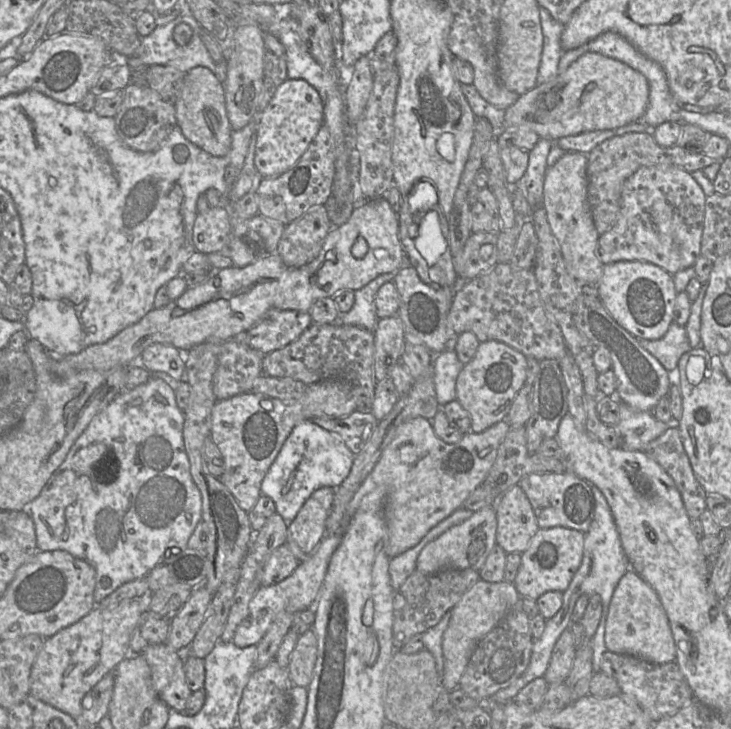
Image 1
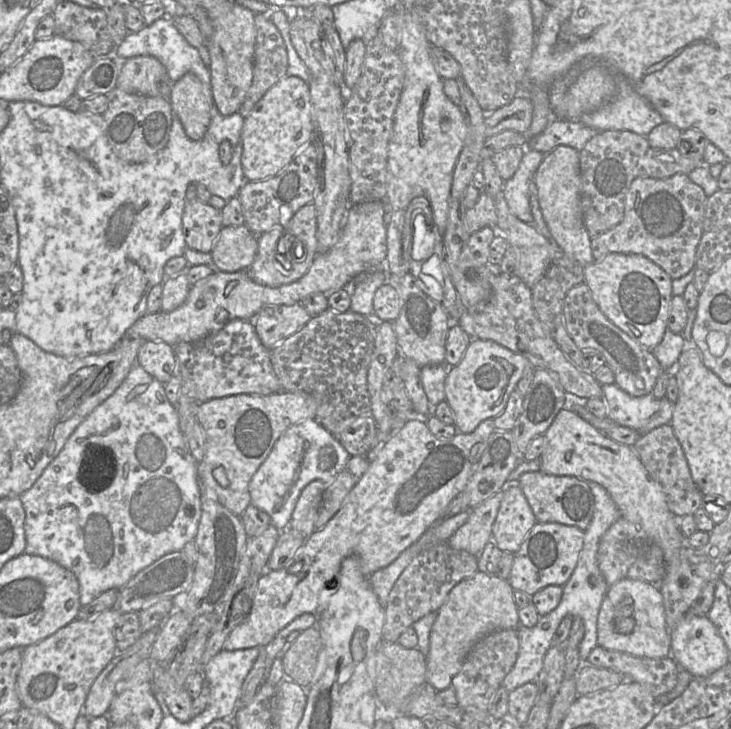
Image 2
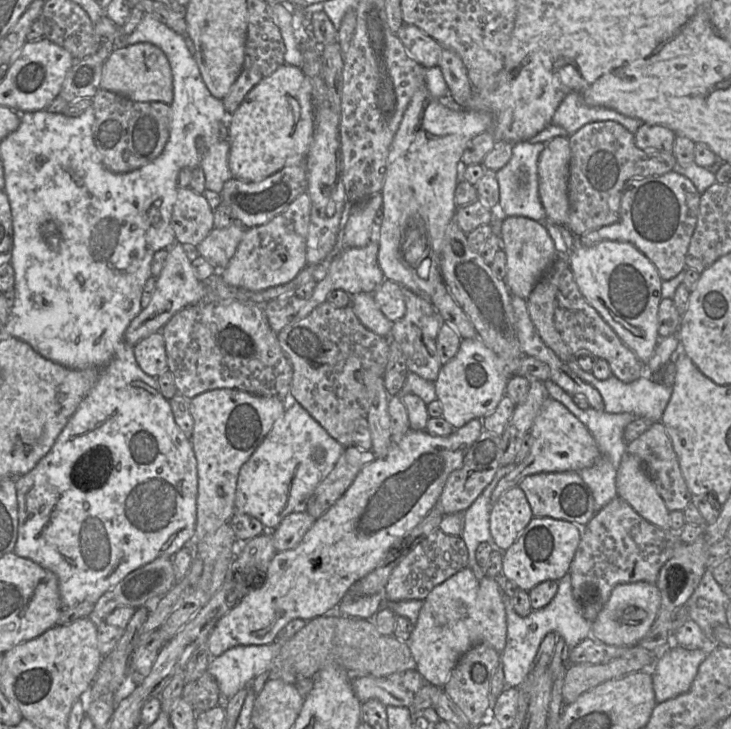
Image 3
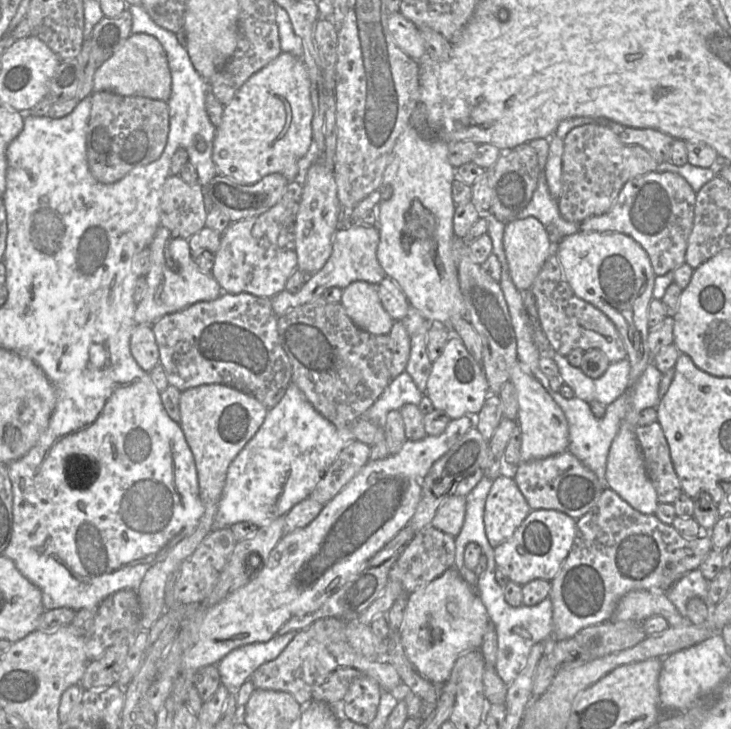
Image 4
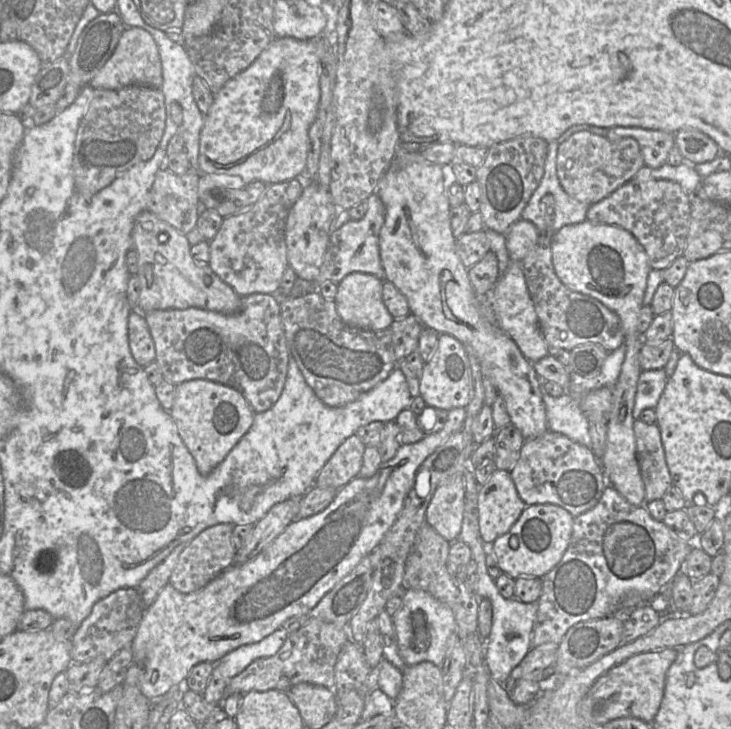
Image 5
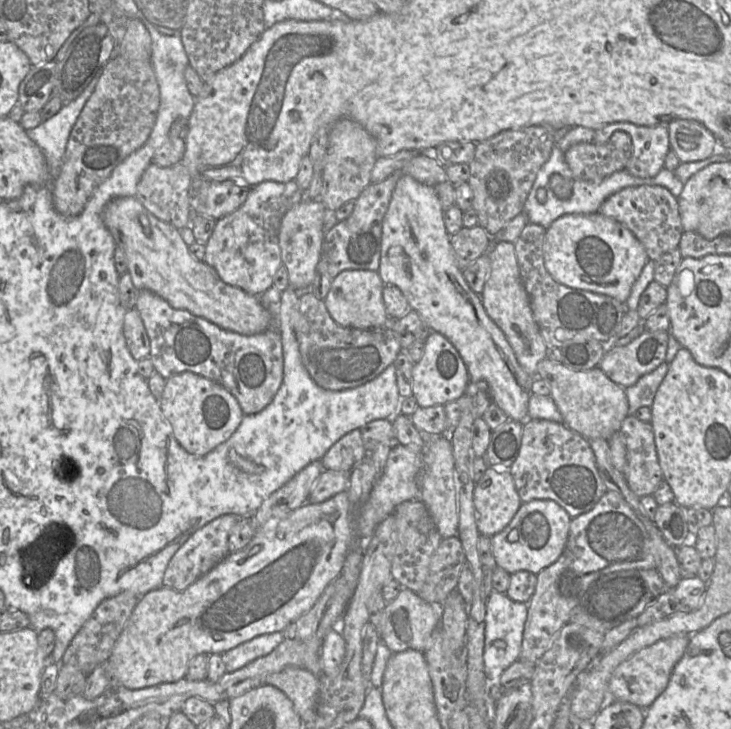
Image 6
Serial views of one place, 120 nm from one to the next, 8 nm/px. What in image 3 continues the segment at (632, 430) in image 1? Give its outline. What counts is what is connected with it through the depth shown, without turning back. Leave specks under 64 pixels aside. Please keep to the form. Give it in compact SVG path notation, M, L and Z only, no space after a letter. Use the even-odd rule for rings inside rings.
M571 359L567 362L567 365L571 369L571 371L576 374L582 381L589 383L593 386L601 395L604 407L603 410L607 413L630 413L634 417L641 417L649 419L652 422L660 422L662 414L669 402L672 393L672 387L665 386L661 383L657 383L652 380L651 375L647 374L647 365L646 365L646 373L641 376L639 379L631 382L631 383L624 383L621 380L617 379L615 376L611 375L606 380L599 380L597 379L591 372L586 372L582 370L579 365L577 364L575 359Z

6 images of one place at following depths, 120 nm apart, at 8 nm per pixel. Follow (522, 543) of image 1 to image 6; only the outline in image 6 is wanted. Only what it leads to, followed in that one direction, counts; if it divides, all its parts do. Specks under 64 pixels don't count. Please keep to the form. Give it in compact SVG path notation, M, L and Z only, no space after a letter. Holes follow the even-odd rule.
M488 467L475 483L473 503L481 535L492 537L502 531L522 504L509 468Z

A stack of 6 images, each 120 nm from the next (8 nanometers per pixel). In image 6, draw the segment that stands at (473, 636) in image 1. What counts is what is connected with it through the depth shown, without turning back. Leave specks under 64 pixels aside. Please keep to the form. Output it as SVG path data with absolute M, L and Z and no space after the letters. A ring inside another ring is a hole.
M403 588L393 601L386 604L378 634L380 641L393 653L407 649L423 652L433 632L440 626L440 621L440 606L428 603L416 592Z

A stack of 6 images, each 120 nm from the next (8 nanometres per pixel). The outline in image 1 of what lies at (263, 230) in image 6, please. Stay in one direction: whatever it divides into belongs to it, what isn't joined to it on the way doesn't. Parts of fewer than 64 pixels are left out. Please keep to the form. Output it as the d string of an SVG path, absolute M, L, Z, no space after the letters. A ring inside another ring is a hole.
M325 206L309 209L300 218L285 225L277 253L290 267L301 267L319 254L326 235L332 229Z

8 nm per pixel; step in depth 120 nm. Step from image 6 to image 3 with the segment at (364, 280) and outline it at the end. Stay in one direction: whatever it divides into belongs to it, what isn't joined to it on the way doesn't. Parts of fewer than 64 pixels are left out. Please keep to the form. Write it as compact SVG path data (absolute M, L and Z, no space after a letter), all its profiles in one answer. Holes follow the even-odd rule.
M361 292L350 296L350 307L360 323L381 337L389 337L393 323L380 311L373 294Z

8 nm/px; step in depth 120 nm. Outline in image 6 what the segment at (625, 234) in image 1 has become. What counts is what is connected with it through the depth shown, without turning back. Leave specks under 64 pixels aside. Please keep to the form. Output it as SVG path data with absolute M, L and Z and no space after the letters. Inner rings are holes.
M640 185L626 187L609 196L600 205L598 213L616 220L630 230L644 246L649 261L655 262L665 253L679 249L684 230L678 198L662 186Z

